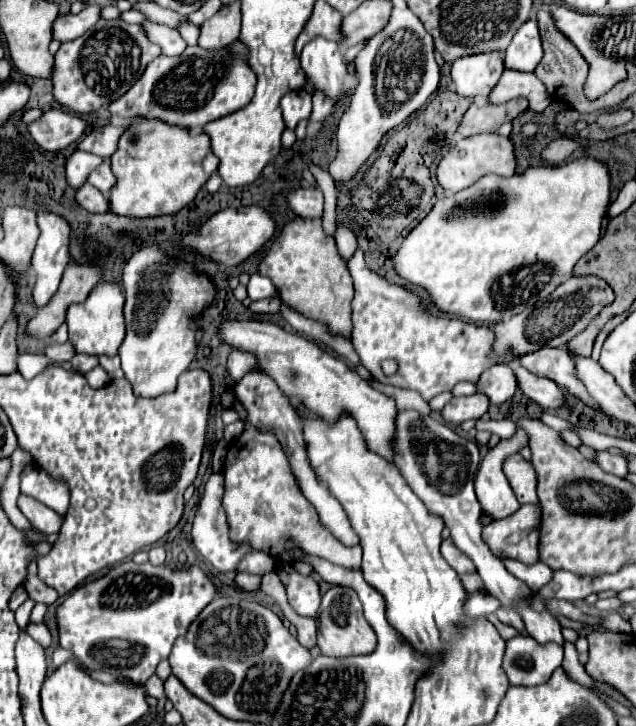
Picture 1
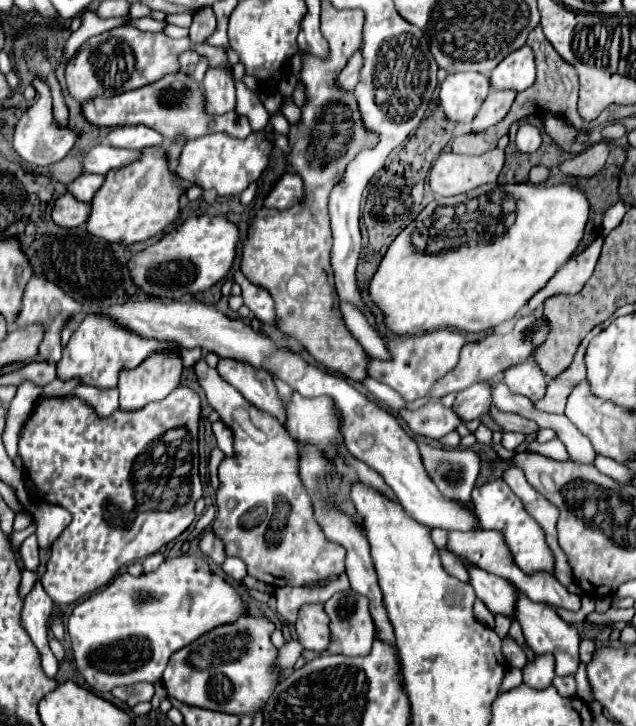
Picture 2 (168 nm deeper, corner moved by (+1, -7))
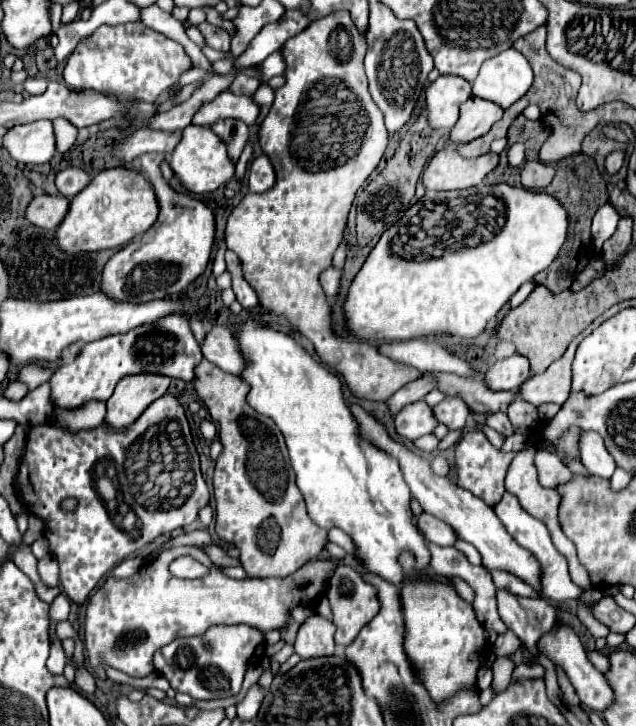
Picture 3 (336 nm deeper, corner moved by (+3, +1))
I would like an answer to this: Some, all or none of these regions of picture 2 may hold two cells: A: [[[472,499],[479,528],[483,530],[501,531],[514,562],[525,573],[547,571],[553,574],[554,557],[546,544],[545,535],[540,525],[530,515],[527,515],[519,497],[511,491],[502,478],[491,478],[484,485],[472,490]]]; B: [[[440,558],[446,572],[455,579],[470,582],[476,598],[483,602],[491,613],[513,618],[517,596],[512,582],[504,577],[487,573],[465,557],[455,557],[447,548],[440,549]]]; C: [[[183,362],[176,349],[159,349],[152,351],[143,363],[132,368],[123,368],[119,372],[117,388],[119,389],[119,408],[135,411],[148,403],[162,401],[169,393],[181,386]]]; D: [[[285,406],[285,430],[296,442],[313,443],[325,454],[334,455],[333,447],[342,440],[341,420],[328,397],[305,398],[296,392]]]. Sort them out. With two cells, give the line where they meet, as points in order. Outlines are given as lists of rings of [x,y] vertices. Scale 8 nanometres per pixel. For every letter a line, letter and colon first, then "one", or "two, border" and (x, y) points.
A: one
B: two, border (458, 557), (458, 562), (464, 568), (469, 581)
C: one
D: one

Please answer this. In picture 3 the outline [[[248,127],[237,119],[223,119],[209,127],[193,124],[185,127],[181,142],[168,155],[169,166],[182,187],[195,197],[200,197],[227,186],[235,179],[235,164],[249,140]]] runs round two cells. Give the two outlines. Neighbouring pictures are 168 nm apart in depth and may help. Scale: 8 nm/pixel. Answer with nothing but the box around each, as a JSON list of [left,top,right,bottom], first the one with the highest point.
[[211,119,249,164],[168,124,235,197]]

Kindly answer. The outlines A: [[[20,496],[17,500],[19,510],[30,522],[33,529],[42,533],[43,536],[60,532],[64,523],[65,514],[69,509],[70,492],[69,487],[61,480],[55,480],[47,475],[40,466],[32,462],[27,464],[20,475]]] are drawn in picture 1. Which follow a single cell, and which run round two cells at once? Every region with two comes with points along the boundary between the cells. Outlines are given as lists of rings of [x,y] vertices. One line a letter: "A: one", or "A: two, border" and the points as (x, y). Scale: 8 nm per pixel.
A: two, border (20, 494), (22, 493), (37, 499), (44, 506), (50, 507), (63, 517)

